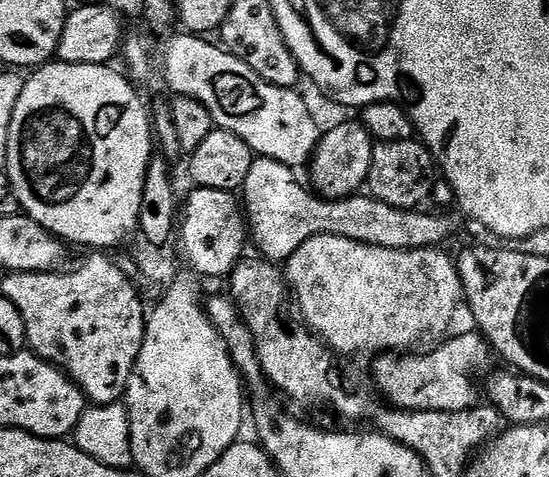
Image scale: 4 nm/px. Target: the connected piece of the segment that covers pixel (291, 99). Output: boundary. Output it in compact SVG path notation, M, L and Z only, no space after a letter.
M180 32L177 38L172 38L164 46L164 82L173 91L171 92L176 96L190 96L194 100L198 100L198 104L202 104L206 108L206 112L210 112L212 117L213 127L225 130L226 132L234 132L234 136L238 136L244 143L252 149L253 155L259 157L268 157L270 160L280 161L284 165L293 168L300 168L300 165L307 163L313 152L316 150L317 144L320 142L321 132L316 127L314 120L311 119L307 111L306 104L303 97L295 89L287 90L286 88L278 88L274 84L270 84L266 80L262 80L262 76L258 76L258 72L254 72L250 68L250 64L242 64L242 60L238 60L238 56L234 56L229 50L224 49L223 46L217 44L215 41L209 40L204 36L197 36L187 32Z

